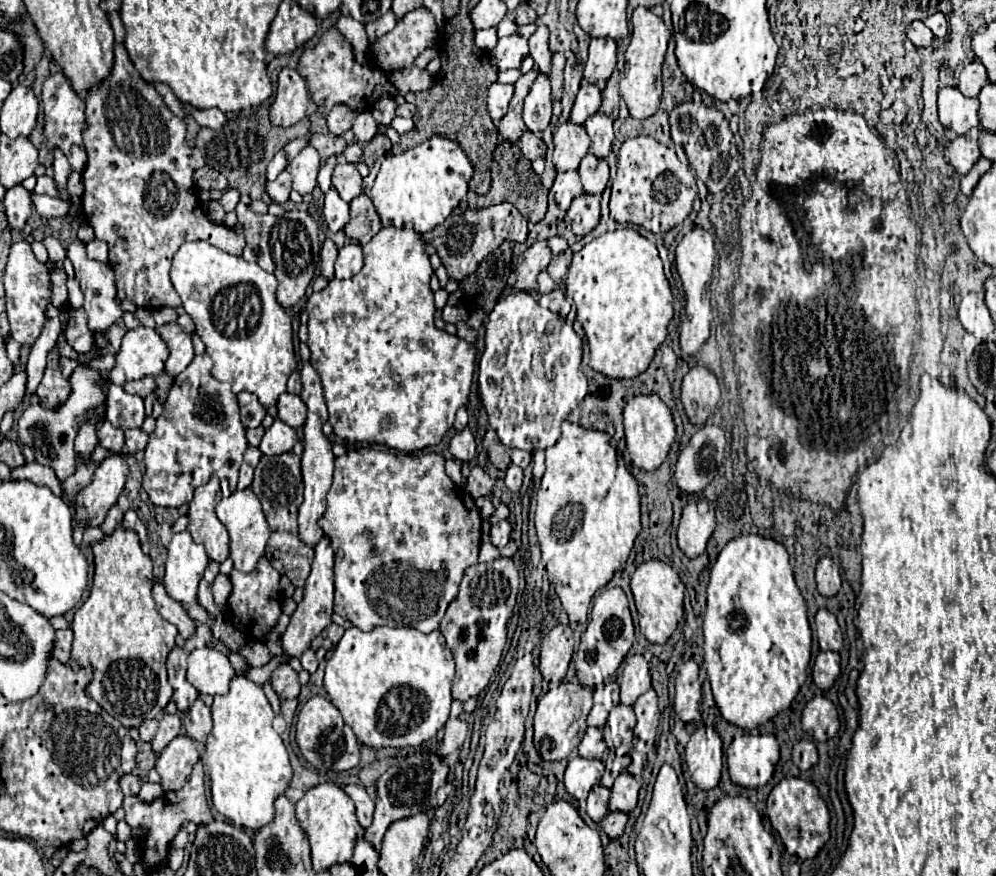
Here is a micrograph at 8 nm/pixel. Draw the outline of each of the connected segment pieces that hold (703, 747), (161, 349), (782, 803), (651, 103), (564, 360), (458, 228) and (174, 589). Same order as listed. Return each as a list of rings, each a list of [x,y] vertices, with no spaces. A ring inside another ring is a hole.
[[[712,725],[698,727],[686,745],[686,767],[700,789],[714,789],[722,771],[722,739]]]
[[[136,327],[126,331],[120,353],[116,355],[116,367],[110,371],[110,381],[122,385],[146,375],[158,377],[164,371],[164,363],[170,351],[162,337],[148,327]]]
[[[786,777],[774,785],[766,801],[766,815],[772,823],[772,829],[780,835],[786,851],[802,859],[814,857],[824,843],[830,839],[830,813],[822,801],[818,789],[800,777]]]
[[[636,7],[632,13],[632,41],[626,49],[626,73],[620,81],[620,95],[626,101],[630,117],[646,119],[658,111],[662,97],[662,63],[668,39],[672,32],[666,29],[664,21],[646,7]]]
[[[524,291],[502,297],[484,323],[484,351],[478,361],[478,395],[488,413],[490,427],[510,449],[546,449],[560,437],[560,425],[588,393],[586,375],[580,369],[582,339],[556,313],[542,309],[538,301]]]
[[[502,203],[496,207],[488,207],[482,211],[452,211],[450,217],[432,233],[424,235],[430,245],[436,247],[442,265],[448,271],[448,277],[460,283],[464,277],[472,275],[484,257],[500,247],[504,241],[524,243],[528,237],[528,221],[522,219],[518,209],[510,203]],[[508,209],[508,211],[506,211]],[[494,217],[494,219],[492,219]],[[522,231],[522,233],[520,233]]]
[[[188,531],[174,533],[168,545],[168,559],[166,559],[166,575],[164,587],[166,593],[182,603],[190,617],[198,623],[204,623],[204,609],[196,603],[196,589],[198,581],[208,567],[208,555],[204,545],[196,545]]]

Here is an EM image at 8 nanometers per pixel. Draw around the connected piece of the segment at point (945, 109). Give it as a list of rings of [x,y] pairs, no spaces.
[[[944,87],[938,91],[940,123],[946,129],[952,129],[956,135],[964,135],[972,127],[980,125],[978,107],[978,99],[964,97],[956,87]]]

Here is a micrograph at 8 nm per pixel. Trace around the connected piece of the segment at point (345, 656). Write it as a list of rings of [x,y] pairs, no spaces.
[[[352,627],[344,633],[336,645],[336,653],[328,659],[323,686],[330,701],[342,713],[346,725],[352,727],[354,735],[374,749],[380,747],[406,747],[422,745],[432,739],[438,729],[444,727],[452,703],[452,681],[454,681],[454,657],[450,649],[440,641],[442,633],[432,631],[428,635],[410,627],[378,627],[370,633]]]

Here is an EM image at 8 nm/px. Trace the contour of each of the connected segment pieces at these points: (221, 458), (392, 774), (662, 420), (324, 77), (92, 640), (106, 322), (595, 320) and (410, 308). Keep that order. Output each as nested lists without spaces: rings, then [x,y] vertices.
[[[206,353],[196,355],[192,359],[192,363],[174,379],[170,395],[164,403],[164,413],[156,419],[156,429],[150,435],[148,447],[144,451],[144,465],[146,465],[144,491],[148,493],[148,497],[154,505],[180,507],[182,503],[190,503],[194,497],[194,489],[200,485],[206,485],[210,481],[210,477],[220,479],[224,497],[228,497],[230,493],[236,491],[238,469],[242,463],[242,455],[248,447],[246,435],[244,435],[246,429],[240,421],[238,401],[236,401],[236,395],[232,393],[230,385],[216,381],[212,377],[210,369],[212,369],[210,357]]]
[[[414,753],[414,755],[406,755],[402,759],[398,759],[392,767],[388,767],[378,783],[376,783],[376,811],[374,811],[374,821],[372,825],[366,829],[366,839],[380,849],[384,833],[388,831],[388,827],[394,821],[418,815],[418,813],[428,813],[430,817],[434,815],[436,809],[436,791],[446,783],[448,777],[448,765],[444,763],[444,759],[436,753]]]
[[[636,395],[624,407],[624,429],[626,429],[626,447],[634,467],[654,471],[666,459],[674,439],[676,439],[676,425],[672,419],[670,407],[656,395]]]
[[[420,7],[420,9],[414,9],[410,13],[406,13],[402,19],[398,19],[396,27],[386,33],[384,37],[378,37],[374,43],[368,45],[368,59],[366,63],[358,63],[356,61],[356,55],[354,55],[354,49],[350,45],[350,41],[338,31],[338,27],[330,27],[318,41],[316,47],[312,49],[302,49],[300,51],[300,57],[298,57],[298,67],[296,71],[304,77],[306,85],[308,85],[308,91],[310,91],[310,97],[318,109],[320,115],[328,115],[332,111],[332,107],[336,105],[346,105],[350,107],[352,111],[370,111],[382,97],[398,97],[400,95],[400,83],[402,83],[402,97],[406,93],[416,93],[416,91],[428,91],[434,87],[434,79],[432,75],[426,71],[426,69],[418,69],[414,65],[414,59],[426,49],[430,47],[430,43],[438,37],[438,29],[436,29],[436,23],[430,15],[430,11],[426,7]]]
[[[118,527],[112,535],[106,535],[100,543],[92,545],[94,551],[94,583],[90,597],[74,613],[72,631],[72,663],[76,667],[90,665],[94,669],[94,679],[86,687],[86,693],[112,717],[116,717],[124,727],[140,727],[146,719],[156,719],[162,715],[164,707],[172,699],[172,687],[166,679],[166,657],[176,645],[178,629],[170,625],[156,609],[152,587],[152,559],[140,549],[138,535],[124,527]]]
[[[74,239],[68,247],[66,247],[66,257],[72,261],[76,277],[80,279],[80,287],[84,293],[84,309],[88,313],[88,327],[92,331],[104,331],[108,329],[112,323],[116,323],[116,319],[122,317],[122,309],[116,301],[116,289],[114,289],[114,269],[110,269],[110,265],[94,261],[86,255],[86,247],[82,241]]]
[[[628,227],[606,231],[604,235],[592,239],[578,253],[574,253],[566,277],[566,291],[574,293],[574,303],[578,309],[576,319],[586,333],[590,347],[590,367],[594,371],[600,371],[614,379],[630,379],[648,369],[656,349],[668,335],[666,327],[674,315],[674,297],[670,283],[664,275],[662,259],[658,257],[658,249],[652,241]]]
[[[406,225],[404,229],[394,229],[394,227],[384,227],[380,229],[370,243],[366,243],[362,247],[364,251],[364,267],[360,269],[360,273],[356,273],[354,277],[346,279],[346,281],[338,281],[332,279],[328,283],[328,287],[320,293],[312,293],[308,297],[308,305],[306,311],[310,315],[308,319],[308,347],[312,351],[310,363],[316,367],[316,371],[320,373],[322,379],[322,387],[324,387],[324,397],[326,397],[326,405],[328,405],[328,413],[330,413],[330,425],[334,427],[334,433],[338,439],[342,441],[360,441],[360,443],[380,443],[398,451],[420,451],[428,445],[436,445],[440,443],[440,439],[444,437],[444,433],[448,431],[448,427],[452,427],[454,423],[454,415],[456,411],[466,405],[468,401],[468,393],[472,387],[472,377],[474,377],[474,359],[476,359],[476,349],[474,345],[468,345],[466,341],[448,335],[440,329],[434,327],[434,299],[432,299],[432,291],[430,291],[430,277],[432,277],[432,267],[428,261],[428,255],[424,251],[426,243],[424,239],[410,229],[410,225]]]

